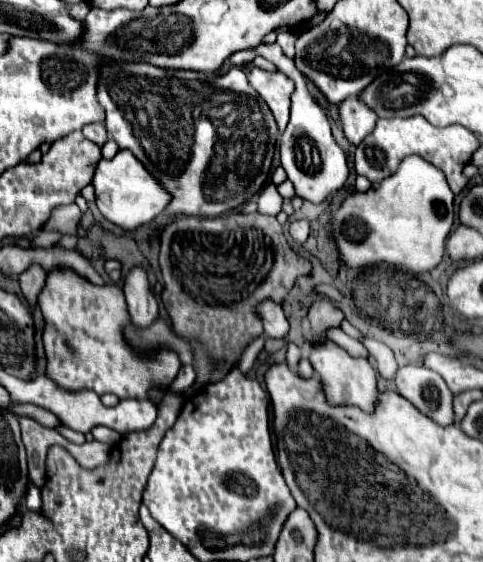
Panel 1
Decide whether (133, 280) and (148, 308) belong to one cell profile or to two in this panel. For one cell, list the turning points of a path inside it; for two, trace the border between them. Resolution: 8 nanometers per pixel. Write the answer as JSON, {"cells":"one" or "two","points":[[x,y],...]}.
{"cells":"one","points":[[142,296]]}

